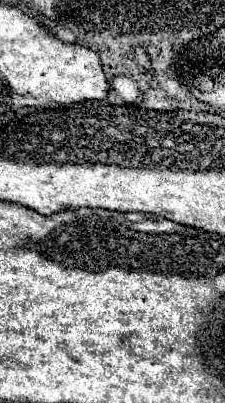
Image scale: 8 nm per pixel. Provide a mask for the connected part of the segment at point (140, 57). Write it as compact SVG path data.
M143 44L135 46L135 48L133 48L133 54L135 54L135 62L137 62L139 66L143 66L143 68L145 68L145 72L151 72L151 70L153 70L153 68L151 68L151 60L149 60L147 50L145 50L145 46L143 46Z

